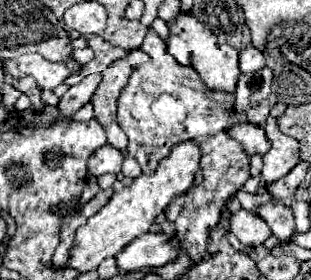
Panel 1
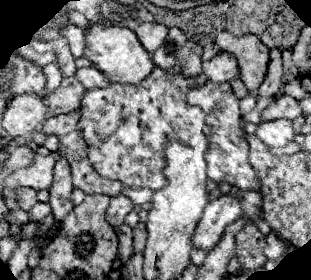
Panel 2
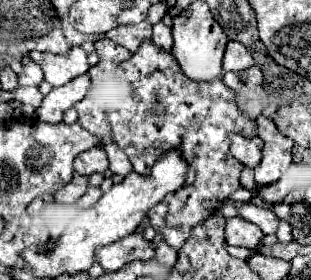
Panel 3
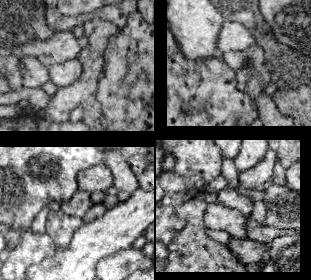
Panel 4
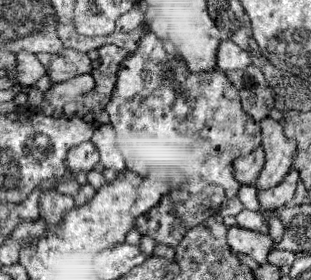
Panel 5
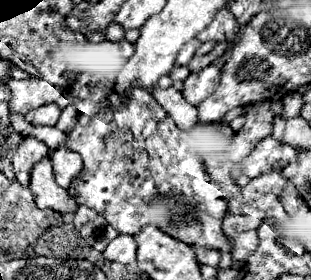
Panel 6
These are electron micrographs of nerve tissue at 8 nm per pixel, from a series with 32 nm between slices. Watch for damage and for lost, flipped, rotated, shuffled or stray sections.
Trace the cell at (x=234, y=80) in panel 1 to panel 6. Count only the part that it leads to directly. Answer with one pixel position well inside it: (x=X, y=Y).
(x=167, y=261)

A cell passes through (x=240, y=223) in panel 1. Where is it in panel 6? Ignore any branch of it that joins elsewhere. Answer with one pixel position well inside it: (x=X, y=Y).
(x=27, y=94)

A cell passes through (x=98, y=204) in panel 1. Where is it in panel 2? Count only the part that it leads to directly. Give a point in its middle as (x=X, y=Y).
(x=139, y=233)

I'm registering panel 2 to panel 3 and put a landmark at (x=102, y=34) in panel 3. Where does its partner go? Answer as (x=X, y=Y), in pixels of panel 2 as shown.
(x=41, y=122)

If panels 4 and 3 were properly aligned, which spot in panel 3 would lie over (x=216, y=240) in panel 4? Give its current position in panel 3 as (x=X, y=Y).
(x=239, y=259)

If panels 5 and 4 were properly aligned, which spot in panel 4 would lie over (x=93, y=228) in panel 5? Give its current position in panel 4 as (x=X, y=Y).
(x=98, y=239)

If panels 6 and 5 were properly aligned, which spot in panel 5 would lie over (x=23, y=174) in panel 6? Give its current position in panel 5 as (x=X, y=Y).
(x=289, y=180)

